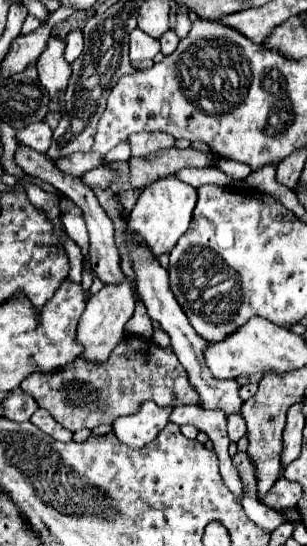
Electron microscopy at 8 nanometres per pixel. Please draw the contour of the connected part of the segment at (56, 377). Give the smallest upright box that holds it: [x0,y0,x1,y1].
[20,335,198,431]

